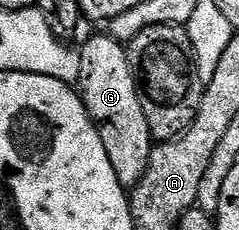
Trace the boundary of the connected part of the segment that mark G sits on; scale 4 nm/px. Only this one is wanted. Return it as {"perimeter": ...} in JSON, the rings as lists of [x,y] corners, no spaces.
{"perimeter":[[[101,35],[92,37],[79,50],[81,55],[81,75],[78,82],[78,92],[82,108],[88,112],[88,119],[96,127],[96,136],[106,147],[106,155],[110,159],[110,167],[114,167],[114,175],[126,187],[134,187],[146,175],[150,163],[154,138],[150,131],[150,123],[146,123],[146,111],[142,111],[142,103],[136,86],[136,74],[132,64],[128,62],[128,50],[113,37]]]}

